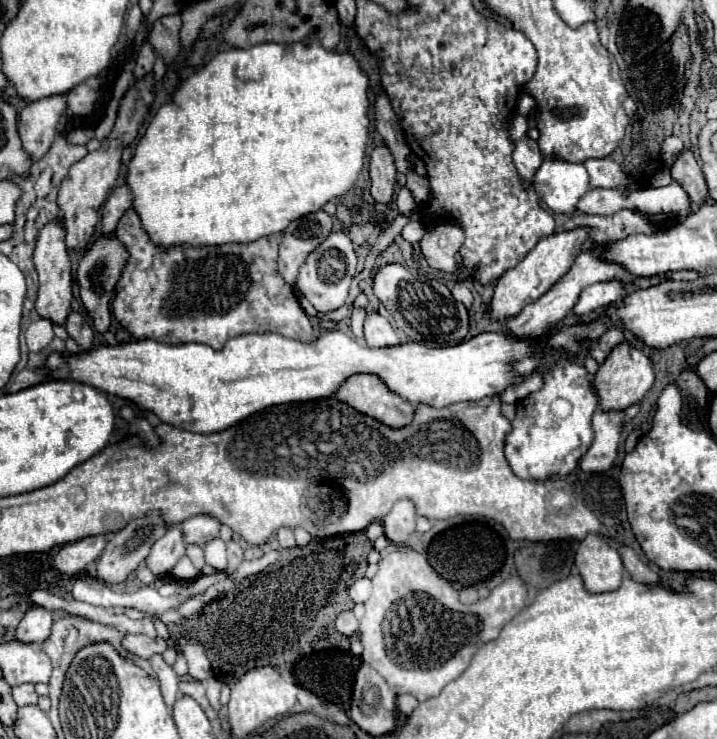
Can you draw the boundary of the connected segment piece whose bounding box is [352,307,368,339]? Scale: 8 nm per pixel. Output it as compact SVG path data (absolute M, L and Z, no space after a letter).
M356 307L354 311L352 311L352 331L354 331L354 335L358 337L358 339L362 339L362 315L366 315L368 311L366 309L360 309L360 307Z

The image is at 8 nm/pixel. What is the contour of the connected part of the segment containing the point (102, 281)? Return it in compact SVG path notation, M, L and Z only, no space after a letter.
M116 233L110 235L98 235L96 241L82 253L82 259L78 263L78 285L80 285L80 299L84 307L90 311L94 327L104 333L110 327L110 303L114 299L116 283L122 277L122 271L128 263L128 251L124 243L116 237Z

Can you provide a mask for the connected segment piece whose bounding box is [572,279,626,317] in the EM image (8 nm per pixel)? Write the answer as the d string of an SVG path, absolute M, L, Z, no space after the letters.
M620 279L588 285L586 289L582 289L582 295L578 297L578 303L574 305L572 313L576 317L582 317L582 315L592 313L594 309L604 309L612 303L618 303L618 299L624 299L624 293L626 291Z

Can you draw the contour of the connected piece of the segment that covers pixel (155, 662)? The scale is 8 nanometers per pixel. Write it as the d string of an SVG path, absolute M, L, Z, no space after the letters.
M154 655L150 661L152 661L152 669L156 671L158 683L162 687L164 701L166 701L168 709L172 709L172 705L176 701L176 691L178 691L178 675L176 675L176 671L170 665L164 663L162 655Z

